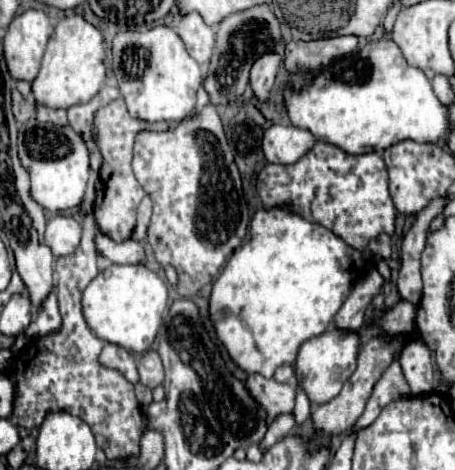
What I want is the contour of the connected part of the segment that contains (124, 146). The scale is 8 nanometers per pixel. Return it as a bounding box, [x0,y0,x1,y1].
[93,97,169,243]

